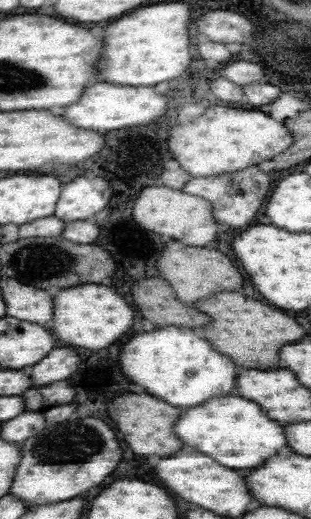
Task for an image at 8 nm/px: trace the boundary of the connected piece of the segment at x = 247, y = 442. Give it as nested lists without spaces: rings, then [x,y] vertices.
[[[237,395],[215,397],[213,401],[205,401],[205,405],[187,411],[183,409],[181,421],[177,421],[177,437],[181,437],[187,447],[211,455],[215,461],[221,461],[221,465],[229,465],[231,469],[257,467],[287,445],[281,425],[265,417],[257,403]]]

